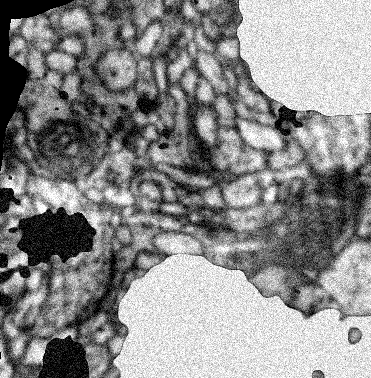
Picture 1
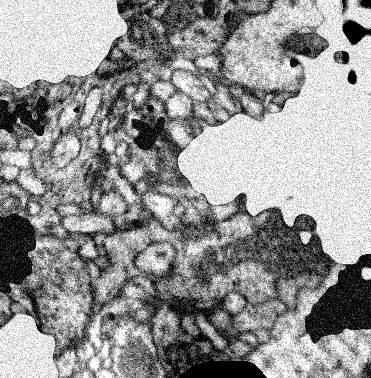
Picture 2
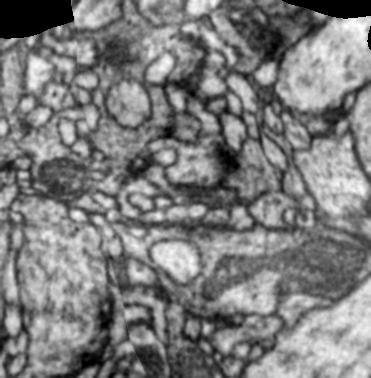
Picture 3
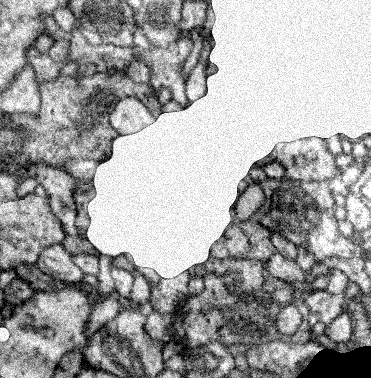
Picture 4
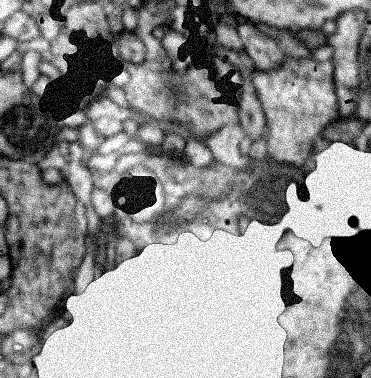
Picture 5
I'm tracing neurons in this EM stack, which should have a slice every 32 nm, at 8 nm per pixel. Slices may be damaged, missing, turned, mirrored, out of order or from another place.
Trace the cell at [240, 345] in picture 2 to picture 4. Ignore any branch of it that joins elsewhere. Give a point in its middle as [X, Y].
[64, 19]

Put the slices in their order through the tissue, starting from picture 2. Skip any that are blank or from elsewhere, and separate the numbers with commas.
2, 1, 3, 5, 4

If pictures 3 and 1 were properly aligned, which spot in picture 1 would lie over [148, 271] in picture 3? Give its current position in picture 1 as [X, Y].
[154, 258]

